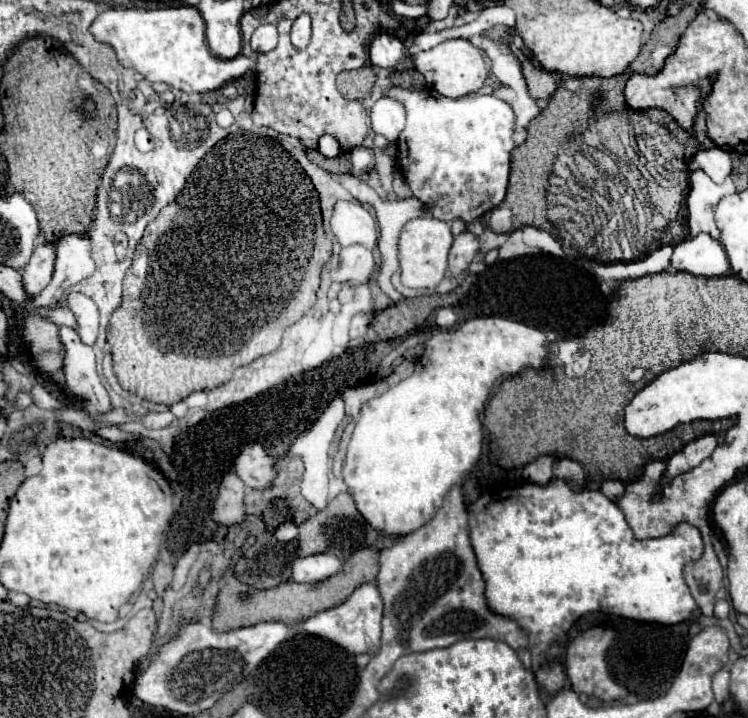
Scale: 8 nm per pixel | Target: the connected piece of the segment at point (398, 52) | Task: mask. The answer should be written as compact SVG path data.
M379 34L369 44L369 58L373 66L407 72L417 70L413 66L413 58L409 50L403 46L403 42L391 34Z

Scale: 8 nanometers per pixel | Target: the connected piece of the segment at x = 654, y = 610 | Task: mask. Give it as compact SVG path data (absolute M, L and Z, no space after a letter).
M553 480L549 482L545 488L541 486L535 486L535 484L524 484L521 488L503 488L496 491L484 491L480 496L472 503L469 503L466 507L469 507L469 532L471 532L471 544L473 544L473 550L475 550L475 556L477 564L479 564L479 570L485 578L485 600L489 602L489 610L493 610L493 614L501 614L505 618L513 618L521 630L527 632L529 636L529 652L531 652L531 668L533 668L533 674L539 682L539 686L549 694L549 698L557 696L561 690L563 690L563 684L565 684L565 672L563 672L563 664L561 660L549 660L547 658L547 650L563 636L567 634L567 630L573 626L575 620L579 620L581 616L589 614L589 612L595 612L595 610L601 610L601 612L607 612L607 614L617 614L617 616L623 616L623 618L629 618L629 620L637 620L637 622L657 622L657 624L665 624L665 626L673 626L673 624L679 624L679 622L685 622L693 616L697 604L687 588L687 584L683 582L683 566L691 560L699 560L699 556L703 554L703 542L701 542L701 534L695 526L691 524L679 524L675 526L667 536L661 536L661 538L647 538L647 540L635 540L633 538L633 532L631 528L627 526L625 522L625 516L623 512L617 508L617 504L613 500L609 500L607 496L603 496L599 490L581 490L581 492L571 492L569 486L561 480Z

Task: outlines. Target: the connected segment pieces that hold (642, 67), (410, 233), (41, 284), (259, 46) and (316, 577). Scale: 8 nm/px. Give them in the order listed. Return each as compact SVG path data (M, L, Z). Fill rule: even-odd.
M685 6L677 16L667 16L651 32L651 40L643 46L637 60L629 66L629 74L659 74L669 54L675 52L675 46L685 32L687 24L697 16L697 8Z
M421 216L409 220L399 238L399 264L401 264L401 282L407 288L435 288L447 274L447 254L453 244L453 234L447 222L433 216Z
M41 242L37 244L29 264L23 268L21 272L23 284L31 298L35 298L51 282L55 270L55 256L57 256L55 252L57 252L55 242Z
M273 24L259 26L251 36L251 48L255 52L269 52L277 46L277 28Z
M329 552L311 554L307 558L293 558L293 580L295 582L321 582L341 570L341 560Z

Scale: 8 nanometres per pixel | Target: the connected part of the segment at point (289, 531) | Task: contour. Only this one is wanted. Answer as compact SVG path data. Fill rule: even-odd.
M287 518L281 526L277 526L277 530L275 530L275 538L279 540L279 542L293 542L295 540L295 536L299 534L299 526L295 524L295 520L293 518Z

